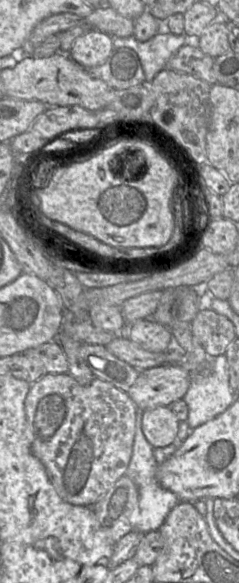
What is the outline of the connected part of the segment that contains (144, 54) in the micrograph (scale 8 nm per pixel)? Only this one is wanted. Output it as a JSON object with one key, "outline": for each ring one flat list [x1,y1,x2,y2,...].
{"outline":[[170,32,157,33,148,41,141,42,134,35,126,38,113,38,114,49,128,47,134,50,141,62,147,83,166,67,168,61,187,42,187,36]]}

